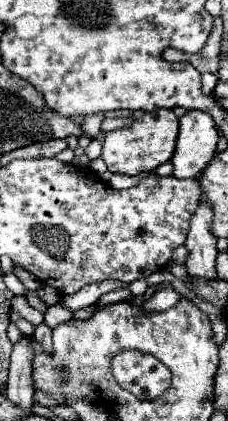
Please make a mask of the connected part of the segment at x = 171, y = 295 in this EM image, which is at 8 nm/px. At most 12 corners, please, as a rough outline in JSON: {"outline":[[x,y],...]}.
{"outline":[[174,288],[158,290],[142,308],[168,310],[180,300]]}

